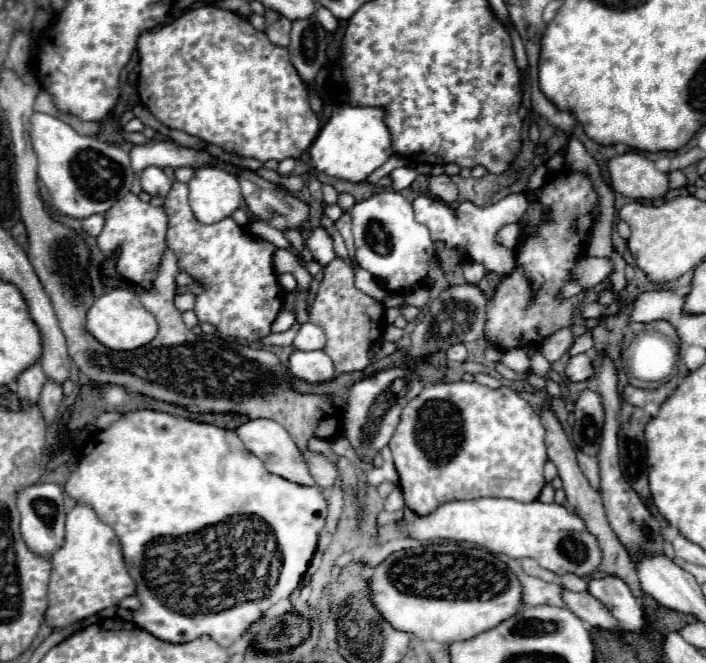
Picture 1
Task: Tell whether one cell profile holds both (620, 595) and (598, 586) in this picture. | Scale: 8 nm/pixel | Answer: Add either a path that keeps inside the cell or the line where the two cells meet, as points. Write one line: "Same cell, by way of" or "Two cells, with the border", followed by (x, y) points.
Same cell, by way of (605, 597)

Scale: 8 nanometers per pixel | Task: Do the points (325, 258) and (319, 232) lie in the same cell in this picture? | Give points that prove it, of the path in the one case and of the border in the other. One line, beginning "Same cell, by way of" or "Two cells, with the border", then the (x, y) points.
Same cell, by way of (324, 245)

